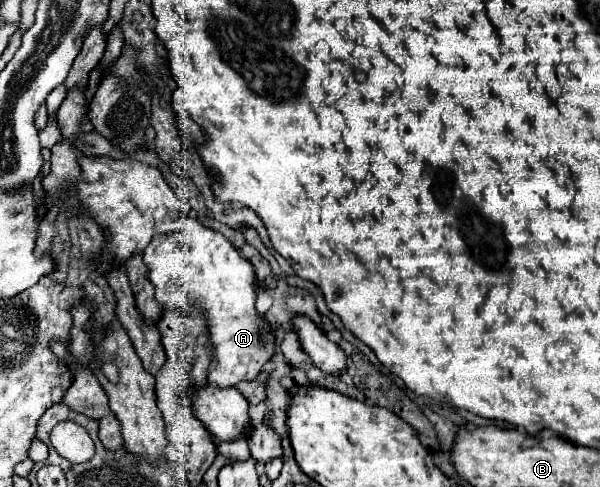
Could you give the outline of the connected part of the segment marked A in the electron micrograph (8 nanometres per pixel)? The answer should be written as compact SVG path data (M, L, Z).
M202 226L200 236L156 236L148 248L144 248L144 264L148 268L148 280L156 286L156 300L164 308L182 308L190 310L192 306L200 306L208 312L208 328L210 328L210 340L216 354L216 364L208 370L208 382L218 388L228 388L238 384L240 380L254 380L266 360L274 354L274 338L270 336L270 330L266 328L266 322L260 318L254 302L256 302L256 290L254 290L254 268L252 264L230 244L226 236L220 232Z

